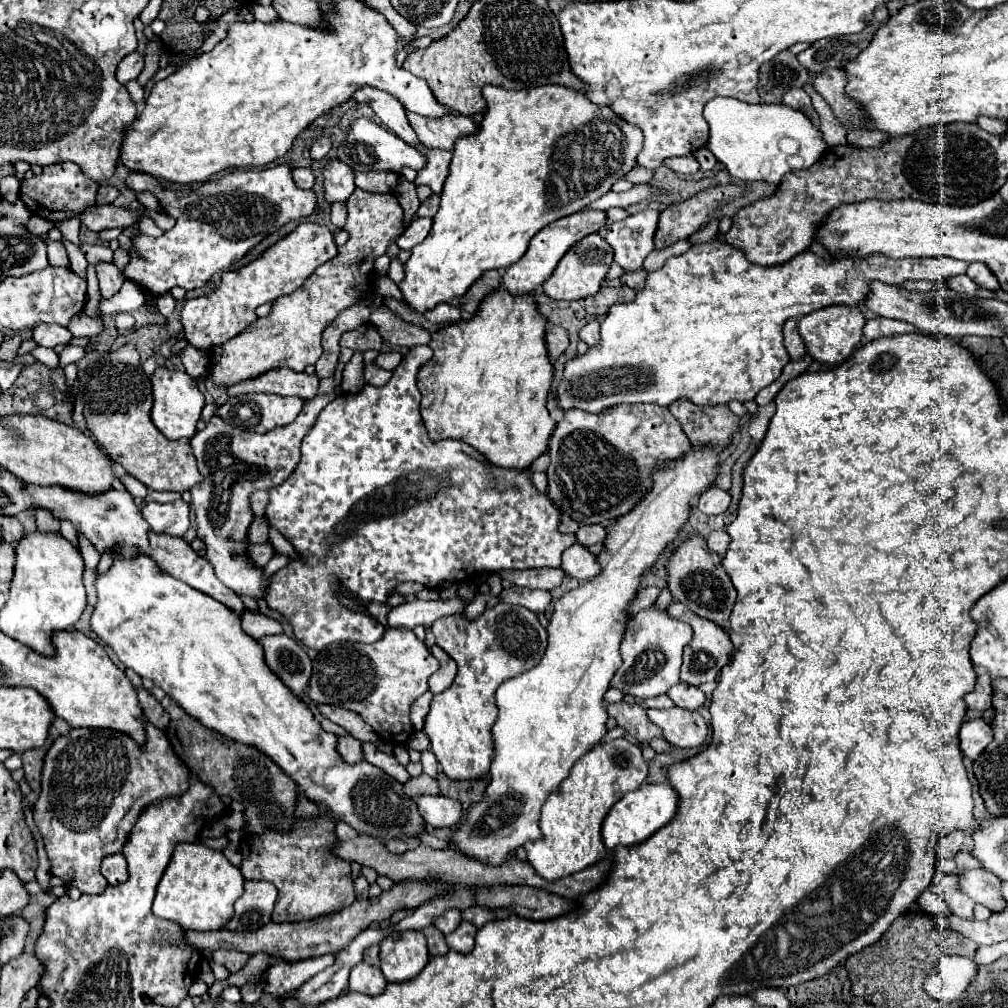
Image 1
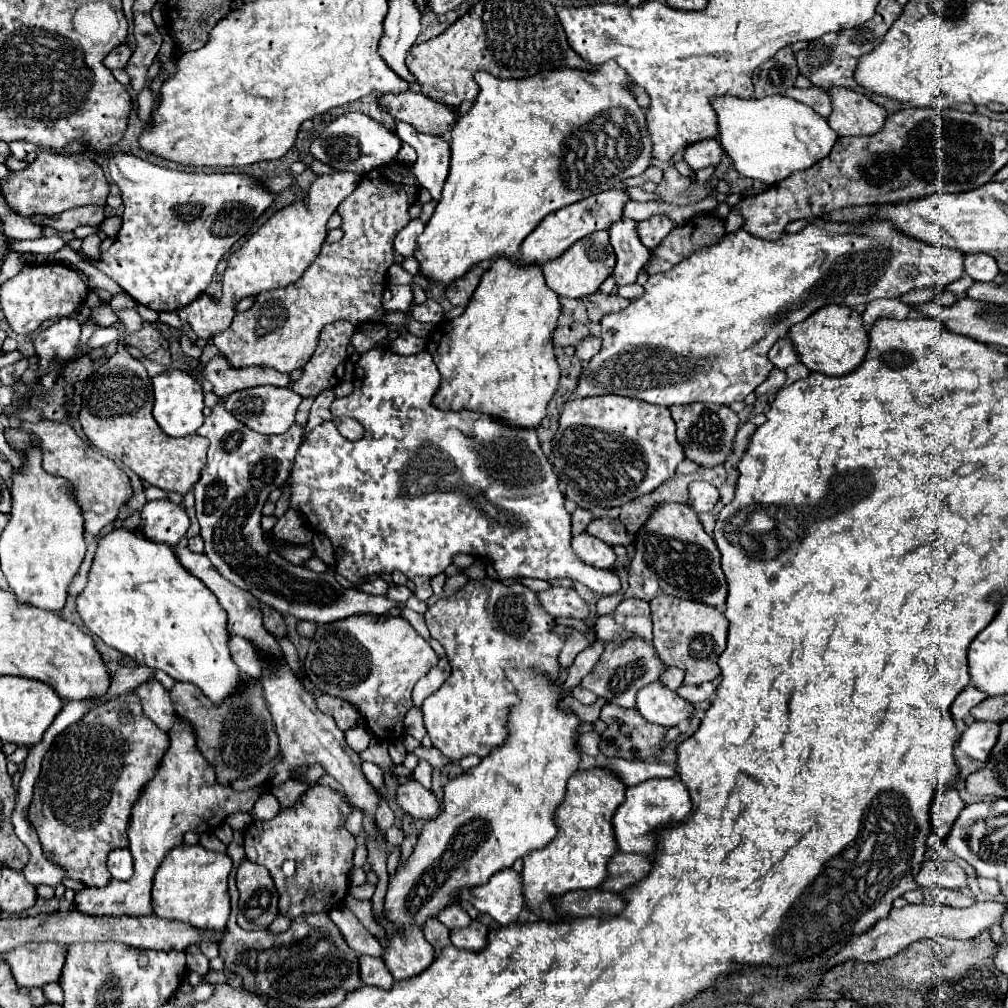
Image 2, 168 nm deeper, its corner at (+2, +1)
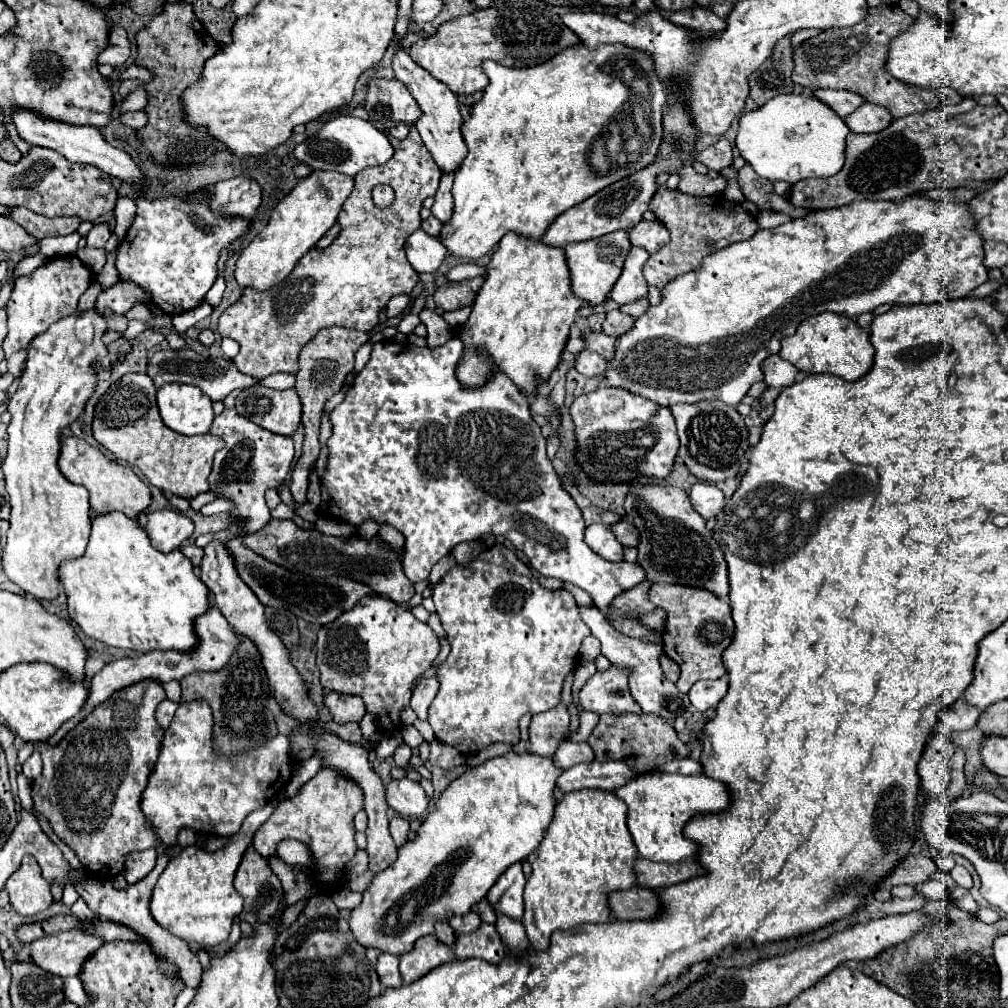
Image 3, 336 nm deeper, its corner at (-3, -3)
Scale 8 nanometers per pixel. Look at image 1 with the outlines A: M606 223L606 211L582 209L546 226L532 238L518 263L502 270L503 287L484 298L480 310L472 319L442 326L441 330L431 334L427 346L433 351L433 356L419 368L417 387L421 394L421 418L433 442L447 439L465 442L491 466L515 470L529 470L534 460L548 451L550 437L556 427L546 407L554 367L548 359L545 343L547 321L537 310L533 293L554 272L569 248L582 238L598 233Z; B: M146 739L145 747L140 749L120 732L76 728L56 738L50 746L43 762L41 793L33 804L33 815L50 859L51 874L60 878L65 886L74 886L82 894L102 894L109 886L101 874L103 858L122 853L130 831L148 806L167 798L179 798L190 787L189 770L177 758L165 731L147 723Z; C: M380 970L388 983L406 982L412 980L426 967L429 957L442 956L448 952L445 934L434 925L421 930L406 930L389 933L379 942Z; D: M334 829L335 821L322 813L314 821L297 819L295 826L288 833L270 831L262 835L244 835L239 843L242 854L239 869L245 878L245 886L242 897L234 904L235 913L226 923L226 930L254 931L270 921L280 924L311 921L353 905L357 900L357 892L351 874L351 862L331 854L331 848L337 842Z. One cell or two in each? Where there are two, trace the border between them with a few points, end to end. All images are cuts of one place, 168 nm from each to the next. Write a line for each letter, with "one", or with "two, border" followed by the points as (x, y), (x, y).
A: two, border (502, 287), (516, 296), (532, 295)
B: one
C: two, border (420, 931), (424, 934), (429, 956)
D: two, border (245, 880), (266, 880), (277, 889), (276, 899), (271, 911), (271, 920)

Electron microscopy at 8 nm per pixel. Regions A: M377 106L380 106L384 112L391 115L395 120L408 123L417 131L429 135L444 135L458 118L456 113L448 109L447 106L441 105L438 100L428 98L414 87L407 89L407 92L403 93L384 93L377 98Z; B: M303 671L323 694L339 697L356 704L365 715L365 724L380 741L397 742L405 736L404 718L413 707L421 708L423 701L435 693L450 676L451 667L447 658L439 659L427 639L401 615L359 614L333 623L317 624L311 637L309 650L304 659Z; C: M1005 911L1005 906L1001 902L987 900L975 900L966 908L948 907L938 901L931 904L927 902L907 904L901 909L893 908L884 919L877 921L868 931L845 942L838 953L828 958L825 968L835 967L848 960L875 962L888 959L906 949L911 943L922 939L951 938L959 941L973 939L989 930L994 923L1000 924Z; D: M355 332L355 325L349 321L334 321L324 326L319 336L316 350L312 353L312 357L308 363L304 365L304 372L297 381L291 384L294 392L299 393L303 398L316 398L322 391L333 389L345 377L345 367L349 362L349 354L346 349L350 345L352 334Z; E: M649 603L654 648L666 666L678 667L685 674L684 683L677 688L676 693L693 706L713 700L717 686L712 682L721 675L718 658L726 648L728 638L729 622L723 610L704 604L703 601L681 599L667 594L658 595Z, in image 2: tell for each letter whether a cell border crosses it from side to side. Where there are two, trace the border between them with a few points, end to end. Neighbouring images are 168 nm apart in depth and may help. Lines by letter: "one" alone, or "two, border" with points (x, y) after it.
A: one
B: two, border (439, 659), (411, 688), (413, 705)
C: one
D: one
E: two, border (711, 682), (696, 684), (682, 684)

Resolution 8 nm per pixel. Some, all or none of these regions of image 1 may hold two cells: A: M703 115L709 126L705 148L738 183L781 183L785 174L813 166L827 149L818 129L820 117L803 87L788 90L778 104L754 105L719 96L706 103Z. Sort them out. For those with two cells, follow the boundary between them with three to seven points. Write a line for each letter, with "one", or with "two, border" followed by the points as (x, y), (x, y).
A: two, border (782, 103), (801, 111), (817, 129)

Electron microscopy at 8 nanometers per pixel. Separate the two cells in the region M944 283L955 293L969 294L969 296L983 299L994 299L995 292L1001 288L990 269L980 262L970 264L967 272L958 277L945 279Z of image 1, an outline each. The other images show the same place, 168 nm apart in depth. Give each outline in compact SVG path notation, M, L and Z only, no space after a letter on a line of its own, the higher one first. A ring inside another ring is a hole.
M975 262L970 264L965 272L972 281L978 283L978 286L985 287L985 290L996 292L999 286L997 278L990 272L990 269L986 265Z
M965 273L960 274L958 277L950 277L945 279L944 283L946 287L954 290L961 294L969 294L969 296L974 296L983 299L994 299L995 292L990 290L985 290L985 287L978 286L978 283L971 280Z

